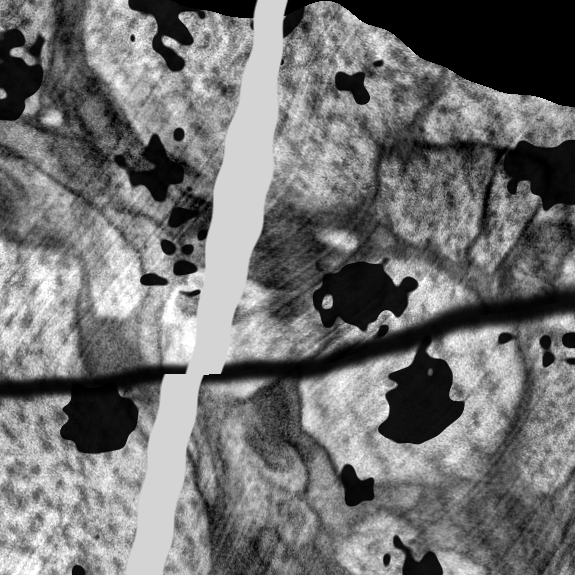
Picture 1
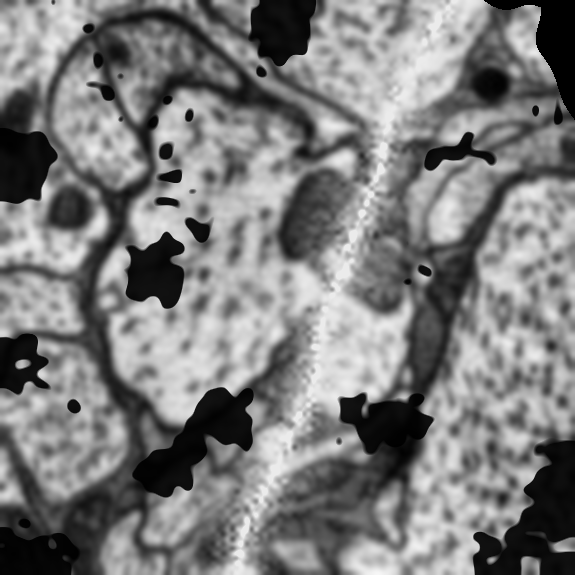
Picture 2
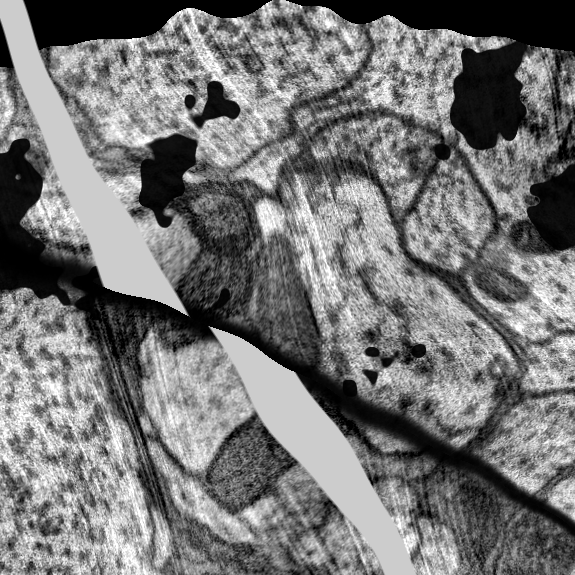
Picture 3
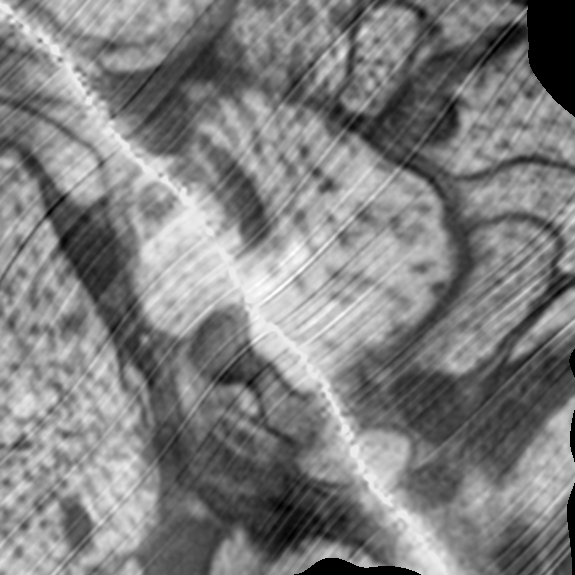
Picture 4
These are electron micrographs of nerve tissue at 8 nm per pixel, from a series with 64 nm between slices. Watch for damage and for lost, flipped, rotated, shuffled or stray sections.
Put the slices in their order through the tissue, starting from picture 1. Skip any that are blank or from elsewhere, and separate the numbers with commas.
1, 4, 3, 2

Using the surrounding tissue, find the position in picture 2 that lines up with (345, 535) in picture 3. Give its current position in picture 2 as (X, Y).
(183, 503)

